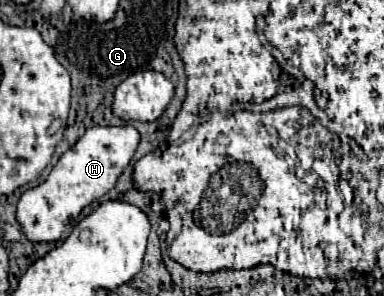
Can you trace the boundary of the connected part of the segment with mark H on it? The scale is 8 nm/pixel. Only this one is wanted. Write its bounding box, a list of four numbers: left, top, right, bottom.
[16,126,140,242]

